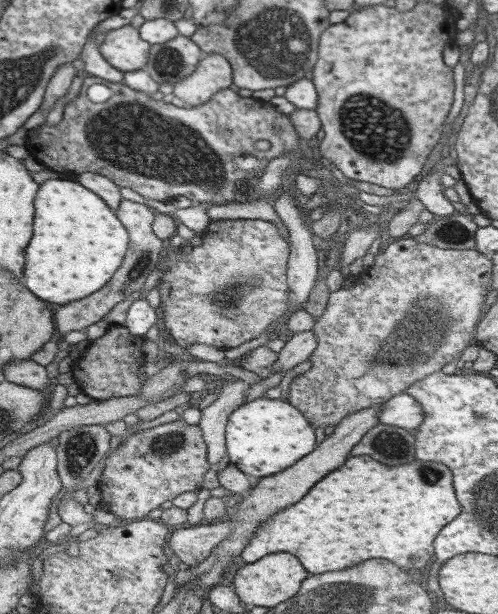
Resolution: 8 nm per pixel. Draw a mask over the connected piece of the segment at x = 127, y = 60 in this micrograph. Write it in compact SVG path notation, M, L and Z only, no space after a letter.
M126 24L106 32L99 51L114 69L124 73L140 70L146 65L150 46L140 39L136 28Z

